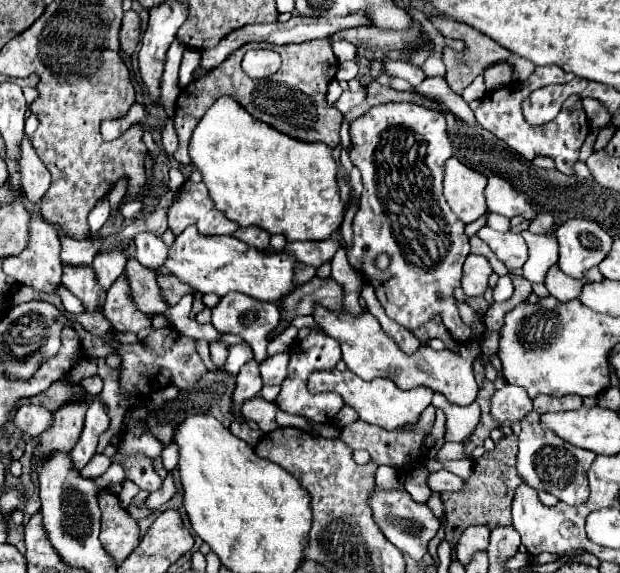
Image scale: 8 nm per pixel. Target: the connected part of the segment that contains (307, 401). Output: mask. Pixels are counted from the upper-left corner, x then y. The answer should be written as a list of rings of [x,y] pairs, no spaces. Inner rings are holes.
[[[309,328],[309,334],[299,340],[295,346],[289,348],[289,366],[287,366],[287,378],[285,382],[281,384],[281,392],[279,392],[279,400],[277,404],[287,410],[289,414],[299,414],[299,416],[307,416],[311,418],[313,422],[319,422],[319,424],[329,424],[337,412],[345,406],[343,404],[343,398],[339,394],[333,394],[333,392],[321,392],[321,394],[311,394],[307,390],[307,378],[311,372],[315,370],[328,370],[334,369],[335,364],[341,360],[341,348],[339,348],[339,342],[333,340],[331,336],[325,334],[325,332],[319,332],[319,330],[313,330]]]

